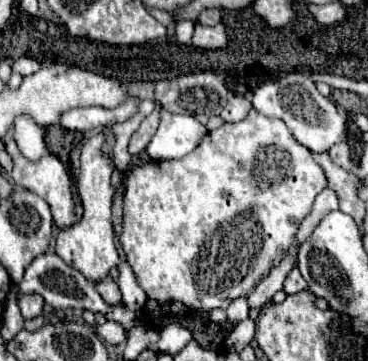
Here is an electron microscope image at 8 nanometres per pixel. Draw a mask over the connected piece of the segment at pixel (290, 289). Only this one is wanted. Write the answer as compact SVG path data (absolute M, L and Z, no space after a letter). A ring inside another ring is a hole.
M293 268L291 270L291 276L287 276L287 284L283 286L283 290L287 294L297 294L297 292L307 290L307 282L303 280L303 276L301 276L301 272L297 268Z

